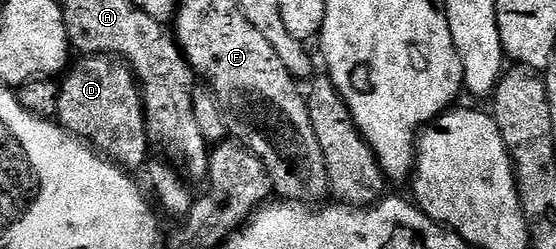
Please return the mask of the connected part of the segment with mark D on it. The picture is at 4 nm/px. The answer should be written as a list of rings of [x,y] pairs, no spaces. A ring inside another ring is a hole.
[[[83,55],[81,59],[78,65],[75,63],[65,73],[61,81],[57,123],[73,136],[85,138],[115,164],[127,170],[141,169],[151,155],[152,141],[146,133],[142,89],[133,68],[116,56]]]

